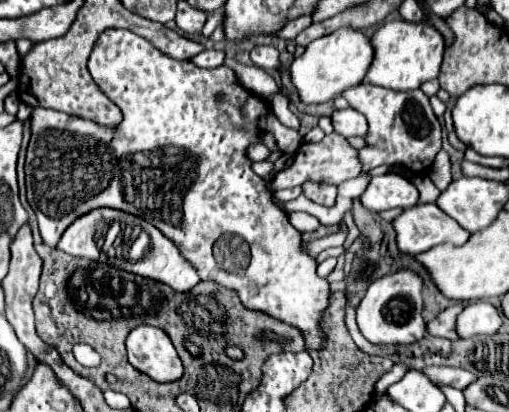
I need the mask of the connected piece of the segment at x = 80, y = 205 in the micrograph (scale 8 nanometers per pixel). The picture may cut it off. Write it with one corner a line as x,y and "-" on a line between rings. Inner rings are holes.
107,29
99,35
95,47
93,47
93,53
89,57
89,73
93,75
95,83
101,87
101,91
105,91
105,95
109,99
113,99
117,105
121,105
121,111
123,111
123,123
119,127
101,127
101,125
95,125
87,119
77,119
77,117
71,117
71,115
65,115
61,111
53,111
53,109
43,109
43,107
33,107
31,111
31,139
29,139
29,147
27,147
27,159
25,159
25,177
27,177
27,201
29,205
33,207
35,215
37,215
37,221
39,221
39,231
41,231
41,237
45,241
45,245
49,247
55,247
61,233
83,213
91,211
91,209
97,209
97,207
113,207
113,209
121,209
121,211
127,211
127,213
133,213
133,215
139,215
143,219
147,219
149,223
153,223
163,235
167,235
171,241
175,241
175,245
179,247
179,251
183,253
185,259
189,259
189,263
195,267
197,275
201,279
211,279
227,289
233,289
239,293
243,305
247,309
255,309
255,311
265,311
267,315
279,319
279,321
285,321
289,325
295,325
297,329
301,329
305,333
305,339
307,339
307,347
311,349
319,349
323,347
323,333
319,329
319,319
323,317
323,311
329,303
329,283
325,279
321,279
317,275
317,261
307,255
303,249
301,249
301,231
297,231
289,219
287,219
287,213
277,207
273,203
273,195
271,191
265,187
265,181
253,173
251,169
251,159
247,157
247,147
253,145
253,143
261,143
263,141
263,129
259,127
259,119
267,113
271,113
271,105
269,103
263,103
261,97
257,95
251,95
247,89
243,89
237,81
235,81
235,73
227,67
227,65
221,65
217,69
201,69
197,65
193,65
191,61
177,61
177,59
171,59
169,55
163,55
157,47
153,47
147,39
131,33
131,31
125,31
125,29
-
217,93
221,93
223,97
217,99
-
221,235
239,235
243,237
247,243
249,243
249,249
251,249
251,261
249,261
249,267
245,269
243,275
239,273
229,273
229,271
223,271
217,267
217,261
211,253
213,249
213,243
221,237

